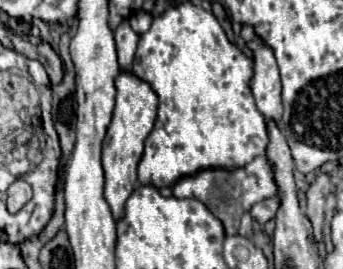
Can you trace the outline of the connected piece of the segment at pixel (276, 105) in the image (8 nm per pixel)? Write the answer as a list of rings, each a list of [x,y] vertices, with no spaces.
[[[248,24],[240,30],[242,40],[254,54],[254,76],[250,80],[250,90],[254,94],[258,110],[266,120],[276,120],[280,124],[282,118],[282,100],[280,100],[280,74],[276,66],[276,58],[272,48],[250,28]]]

